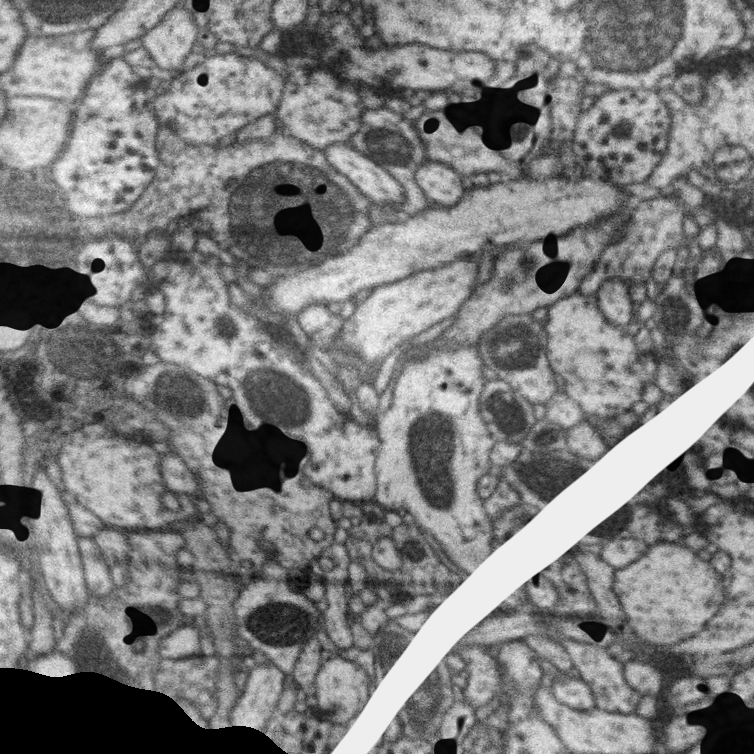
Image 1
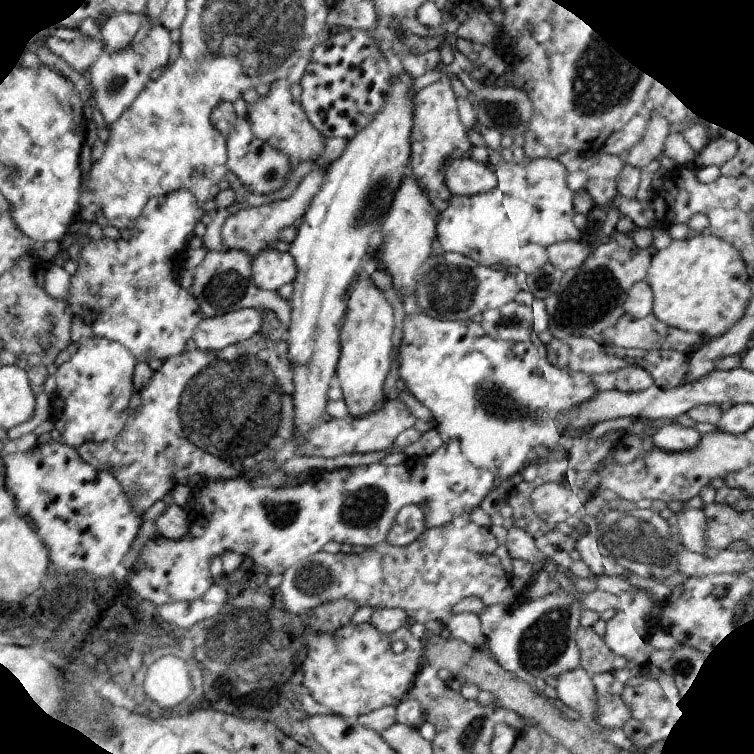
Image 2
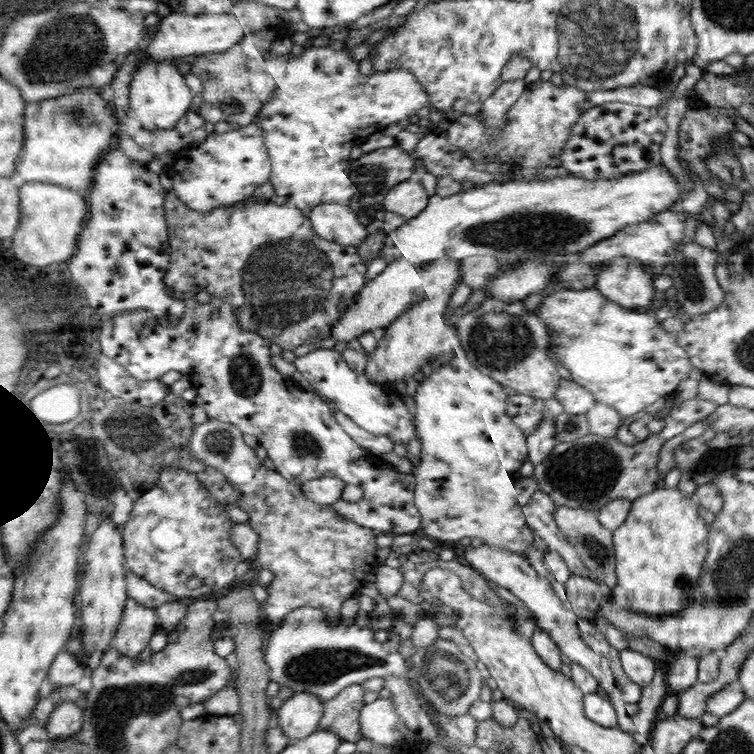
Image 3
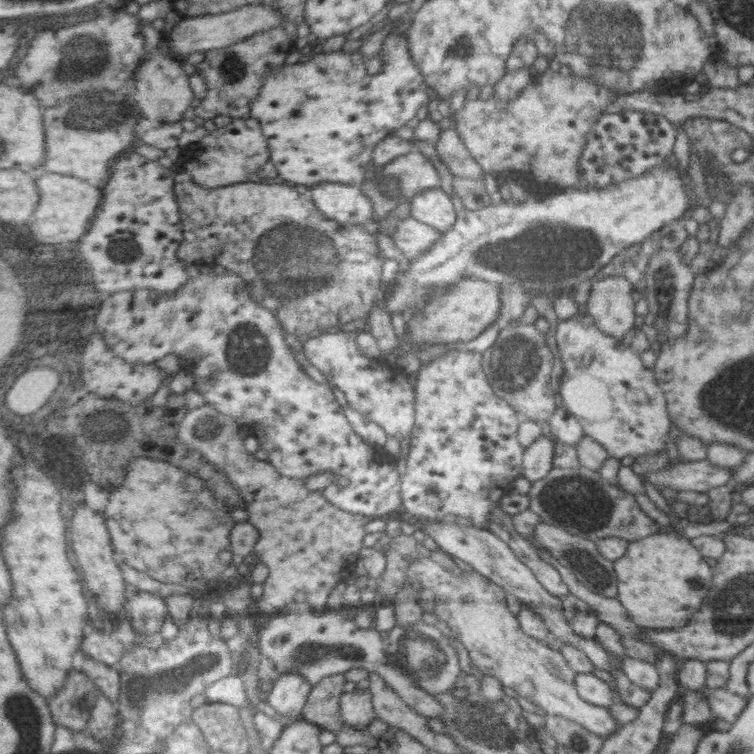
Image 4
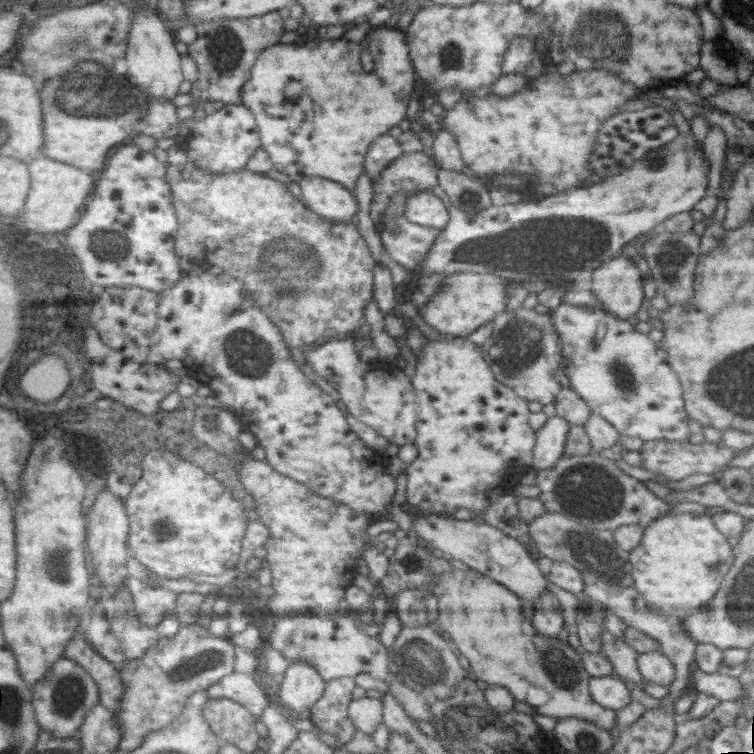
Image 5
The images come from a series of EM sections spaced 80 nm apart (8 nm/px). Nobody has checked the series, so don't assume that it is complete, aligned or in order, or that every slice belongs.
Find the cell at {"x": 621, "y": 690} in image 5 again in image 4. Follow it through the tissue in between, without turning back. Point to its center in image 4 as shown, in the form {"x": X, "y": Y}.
{"x": 591, "y": 688}

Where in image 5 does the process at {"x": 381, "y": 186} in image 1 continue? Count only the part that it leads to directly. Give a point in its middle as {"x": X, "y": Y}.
{"x": 327, "y": 198}

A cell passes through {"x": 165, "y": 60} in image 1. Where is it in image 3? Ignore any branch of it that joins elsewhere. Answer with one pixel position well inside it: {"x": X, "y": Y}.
{"x": 159, "y": 96}

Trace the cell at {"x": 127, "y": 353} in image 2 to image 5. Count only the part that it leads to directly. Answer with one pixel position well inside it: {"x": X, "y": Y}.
{"x": 223, "y": 143}

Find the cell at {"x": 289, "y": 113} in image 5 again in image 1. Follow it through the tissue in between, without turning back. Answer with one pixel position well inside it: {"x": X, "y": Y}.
{"x": 322, "y": 108}

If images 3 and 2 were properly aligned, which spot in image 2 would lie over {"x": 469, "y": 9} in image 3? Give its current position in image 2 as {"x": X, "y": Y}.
{"x": 140, "y": 111}

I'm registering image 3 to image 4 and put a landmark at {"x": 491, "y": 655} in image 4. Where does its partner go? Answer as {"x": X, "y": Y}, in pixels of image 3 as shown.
{"x": 509, "y": 673}

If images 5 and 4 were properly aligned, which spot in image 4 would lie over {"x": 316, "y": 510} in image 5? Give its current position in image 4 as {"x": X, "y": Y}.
{"x": 317, "y": 511}

